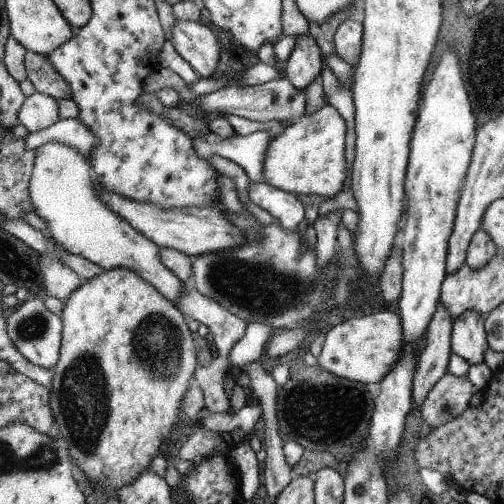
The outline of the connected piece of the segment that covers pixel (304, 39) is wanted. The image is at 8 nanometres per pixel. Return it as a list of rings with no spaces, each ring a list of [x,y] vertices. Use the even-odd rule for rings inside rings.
[[[311,34],[296,36],[296,44],[286,64],[285,78],[294,88],[305,92],[322,72],[322,56],[322,50]]]

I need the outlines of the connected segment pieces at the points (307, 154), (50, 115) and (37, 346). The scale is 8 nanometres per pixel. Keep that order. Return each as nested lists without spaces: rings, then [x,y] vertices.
[[[333,105],[322,106],[314,114],[304,115],[293,122],[268,145],[264,156],[264,183],[276,190],[298,195],[320,195],[326,199],[334,198],[348,185],[348,166],[346,166],[346,120]]]
[[[38,91],[27,96],[24,106],[18,110],[18,122],[31,133],[42,132],[60,120],[64,119],[59,117],[57,100]]]
[[[33,296],[25,302],[18,304],[12,314],[8,316],[6,330],[14,347],[32,364],[52,370],[60,358],[60,345],[62,342],[62,316],[54,314],[46,308],[44,297]]]

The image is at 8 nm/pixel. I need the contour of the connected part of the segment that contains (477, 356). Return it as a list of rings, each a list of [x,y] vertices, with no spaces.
[[[474,310],[453,318],[451,352],[460,355],[470,366],[484,363],[484,352],[489,348],[484,321],[485,315]]]

